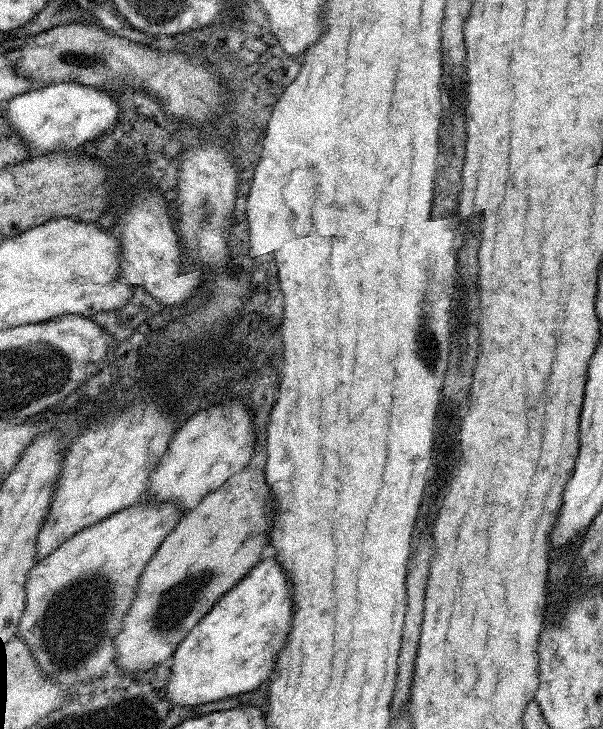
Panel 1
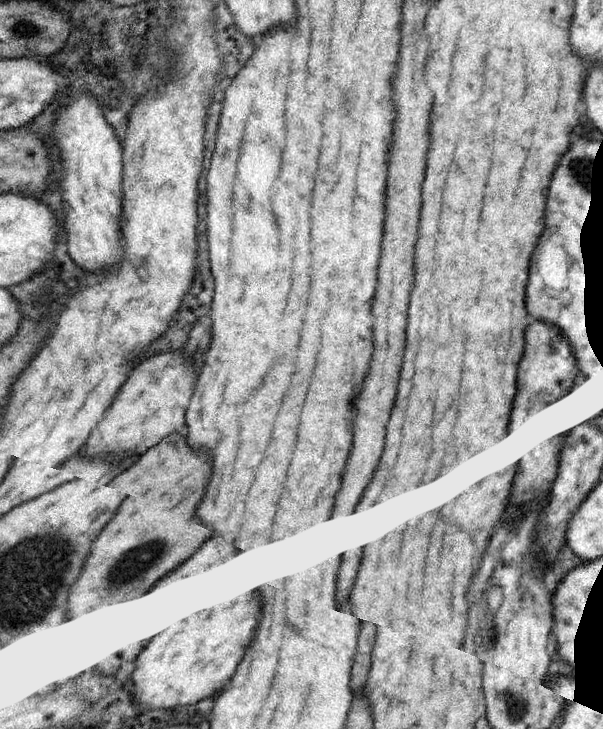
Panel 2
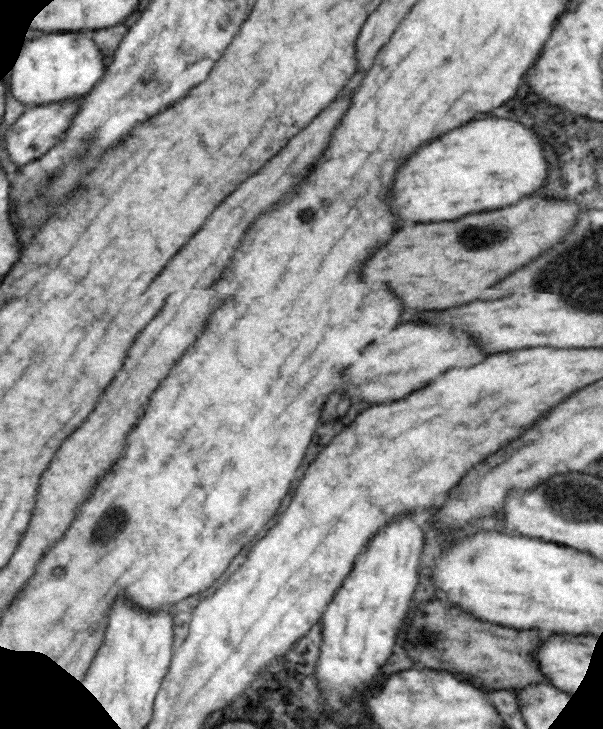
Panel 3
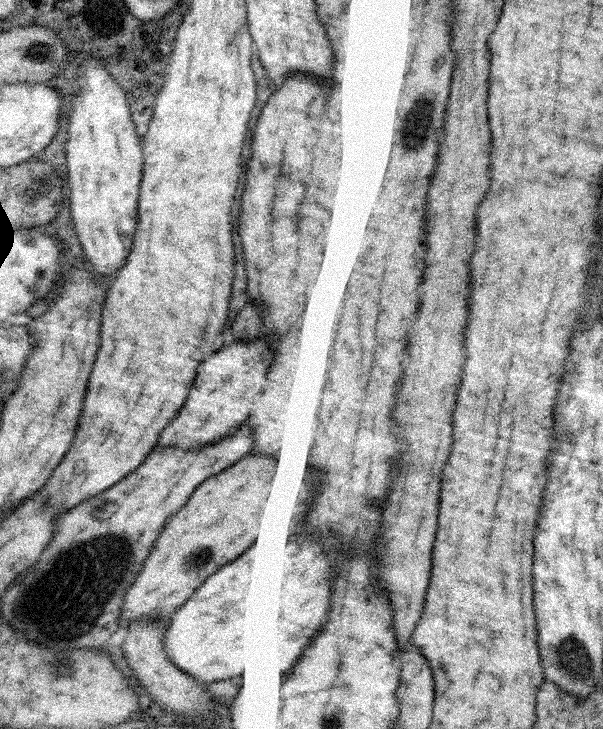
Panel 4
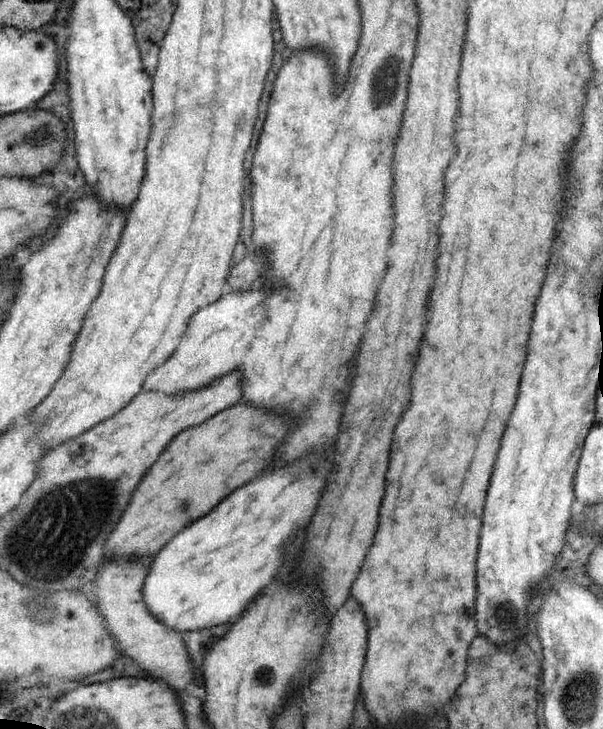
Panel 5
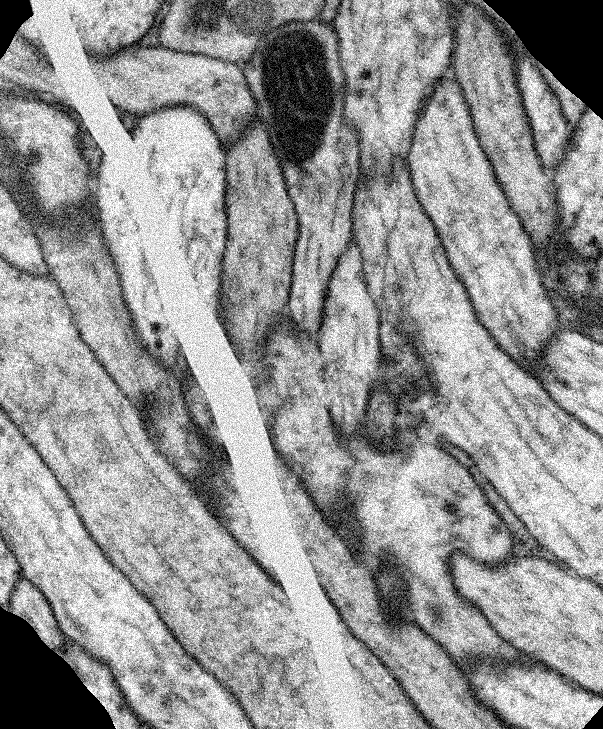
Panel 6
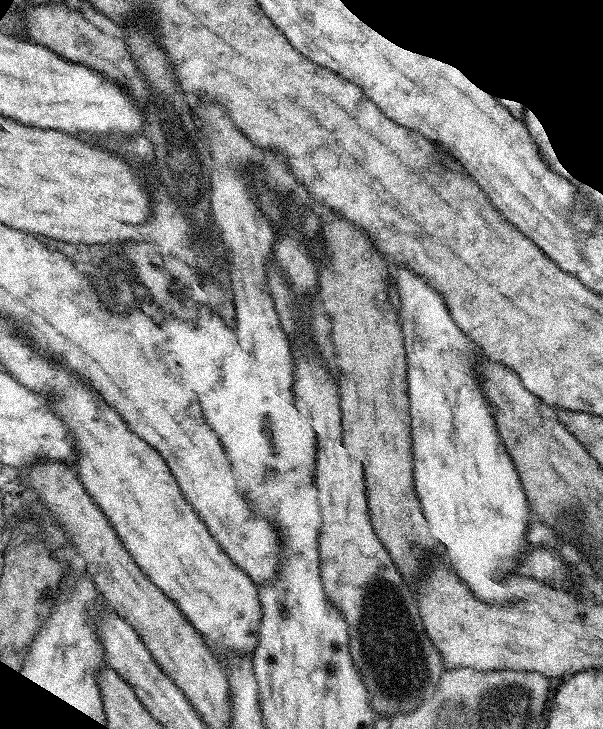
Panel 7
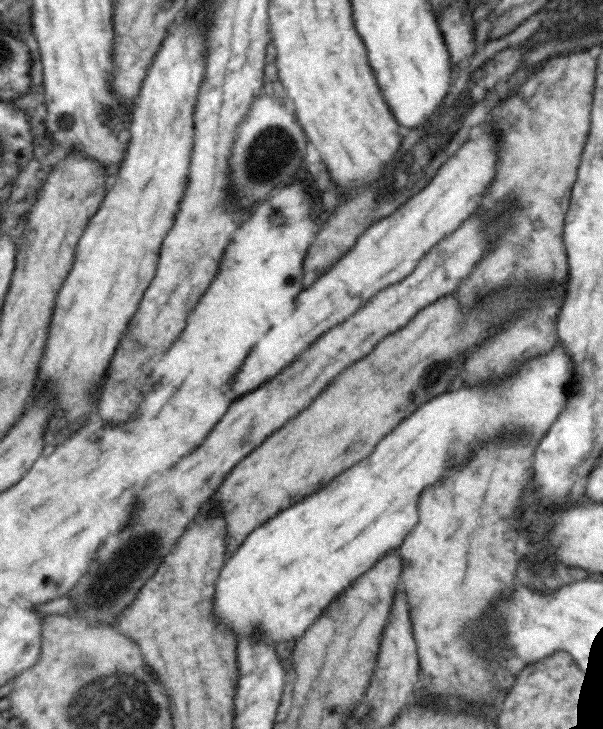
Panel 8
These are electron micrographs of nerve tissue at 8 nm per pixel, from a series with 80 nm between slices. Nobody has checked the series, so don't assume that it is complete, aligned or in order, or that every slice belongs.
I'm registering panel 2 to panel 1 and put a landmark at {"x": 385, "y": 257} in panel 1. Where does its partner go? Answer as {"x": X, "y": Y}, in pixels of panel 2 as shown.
{"x": 320, "y": 247}

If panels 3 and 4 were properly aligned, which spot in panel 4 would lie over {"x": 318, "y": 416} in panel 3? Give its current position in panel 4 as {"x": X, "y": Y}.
{"x": 253, "y": 320}

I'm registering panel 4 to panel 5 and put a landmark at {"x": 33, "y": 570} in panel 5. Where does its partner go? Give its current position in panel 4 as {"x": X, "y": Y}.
{"x": 51, "y": 627}

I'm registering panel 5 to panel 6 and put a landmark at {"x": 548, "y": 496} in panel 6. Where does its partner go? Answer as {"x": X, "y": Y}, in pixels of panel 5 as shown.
{"x": 229, "y": 78}

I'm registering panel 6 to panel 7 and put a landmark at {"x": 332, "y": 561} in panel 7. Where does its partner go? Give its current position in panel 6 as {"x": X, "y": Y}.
{"x": 337, "y": 196}

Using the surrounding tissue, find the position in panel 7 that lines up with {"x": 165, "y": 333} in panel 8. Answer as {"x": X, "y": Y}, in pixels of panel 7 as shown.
{"x": 213, "y": 473}

